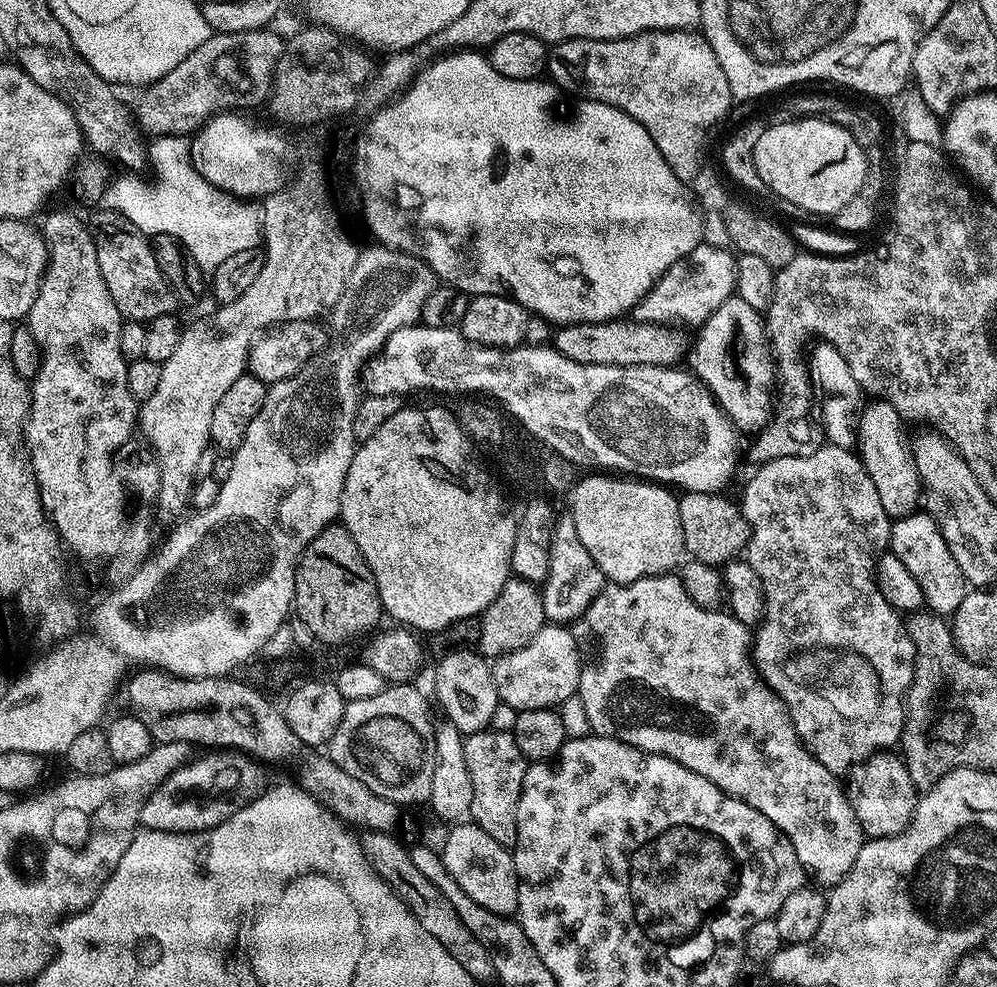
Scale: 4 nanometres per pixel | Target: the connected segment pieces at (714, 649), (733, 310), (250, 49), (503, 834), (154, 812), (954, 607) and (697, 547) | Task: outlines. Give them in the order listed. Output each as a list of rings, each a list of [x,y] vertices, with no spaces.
[[[665,574],[647,576],[638,582],[629,584],[609,583],[600,591],[598,598],[590,602],[590,606],[580,615],[579,620],[571,625],[571,630],[582,661],[578,701],[580,700],[581,706],[584,707],[584,716],[588,719],[589,726],[592,727],[589,729],[595,735],[620,740],[624,744],[642,750],[645,754],[653,752],[670,758],[686,766],[686,770],[694,770],[694,774],[702,774],[702,778],[714,782],[714,786],[721,788],[726,795],[738,798],[754,806],[754,810],[766,814],[766,818],[770,818],[770,822],[774,822],[777,830],[783,832],[784,837],[794,846],[801,864],[810,873],[811,879],[813,876],[817,880],[813,880],[817,885],[840,884],[842,878],[846,878],[850,866],[854,866],[854,858],[858,858],[858,850],[862,850],[862,846],[866,843],[864,831],[860,829],[860,823],[852,809],[852,802],[848,798],[845,785],[830,770],[826,770],[826,766],[822,766],[806,751],[794,730],[784,704],[760,679],[750,655],[749,625],[738,622],[727,611],[698,606],[690,598],[690,594],[686,594],[679,575]]]
[[[733,294],[718,306],[718,310],[714,310],[714,314],[710,314],[699,332],[696,345],[690,348],[691,371],[712,393],[737,430],[749,434],[759,432],[770,423],[774,411],[774,356],[761,313],[754,306],[746,306],[740,296]]]
[[[272,28],[260,29],[258,31],[242,31],[242,32],[221,32],[221,33],[213,33],[208,37],[208,40],[198,46],[197,50],[186,58],[182,60],[178,64],[178,66],[174,67],[172,70],[168,71],[162,79],[158,79],[155,83],[145,87],[141,92],[143,92],[136,104],[134,103],[134,115],[137,121],[141,122],[143,131],[150,135],[151,137],[157,136],[182,136],[182,135],[193,135],[196,131],[199,131],[200,128],[204,126],[208,122],[208,120],[212,119],[215,115],[219,115],[220,113],[224,114],[227,112],[232,112],[235,110],[248,110],[244,108],[250,108],[252,106],[256,106],[262,103],[268,96],[271,95],[275,85],[276,71],[278,71],[280,65],[283,63],[283,58],[286,54],[286,42],[283,38],[283,35],[280,36],[278,33],[273,31]]]
[[[485,730],[464,737],[466,750],[466,770],[470,770],[470,782],[474,786],[474,802],[470,802],[470,820],[477,824],[494,842],[511,849],[518,838],[518,800],[522,798],[522,780],[526,778],[529,761],[525,760],[518,742],[511,732],[494,732]]]
[[[223,751],[221,754],[206,754],[202,760],[195,759],[180,768],[146,802],[140,811],[140,823],[147,830],[159,832],[208,832],[211,828],[217,828],[226,818],[238,814],[250,801],[255,800],[262,791],[260,785],[260,770],[253,759],[244,754],[235,754],[231,751]]]
[[[917,510],[900,520],[892,520],[892,533],[888,542],[891,555],[896,556],[920,584],[925,605],[935,615],[951,617],[958,610],[958,606],[962,606],[970,591],[970,585],[958,562],[954,562],[954,554],[950,554],[950,546],[946,546],[946,538],[936,525],[936,519],[923,510]]]
[[[684,492],[679,497],[678,514],[682,522],[682,538],[685,553],[698,562],[713,566],[723,566],[729,560],[737,559],[748,547],[748,524],[740,513],[740,505],[735,499],[727,500],[727,495],[718,492]]]

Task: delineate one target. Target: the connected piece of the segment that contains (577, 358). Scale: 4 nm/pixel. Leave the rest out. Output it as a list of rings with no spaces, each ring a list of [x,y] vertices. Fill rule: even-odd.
[[[630,318],[607,320],[601,324],[565,324],[555,329],[551,337],[551,347],[558,354],[574,362],[597,364],[598,366],[672,366],[677,363],[680,355],[685,355],[686,344],[674,333],[668,332],[661,324],[645,324]],[[629,319],[629,320],[628,320]]]

